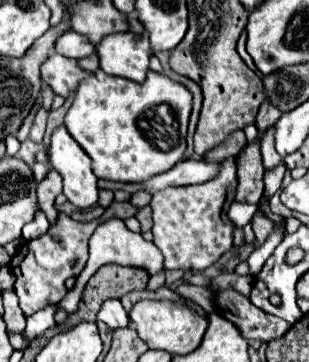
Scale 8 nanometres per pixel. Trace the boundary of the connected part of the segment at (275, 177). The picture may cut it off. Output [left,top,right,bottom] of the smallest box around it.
[264,162,286,196]

